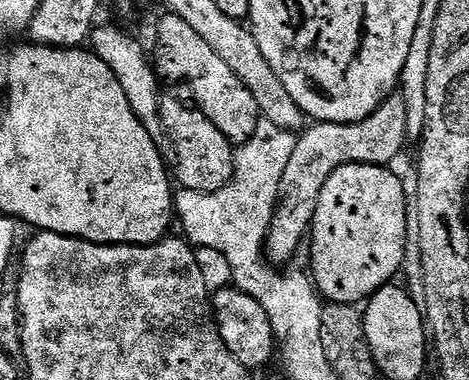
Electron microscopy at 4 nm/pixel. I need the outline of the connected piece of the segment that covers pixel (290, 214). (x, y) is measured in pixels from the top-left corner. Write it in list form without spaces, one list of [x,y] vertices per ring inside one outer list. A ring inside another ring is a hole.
[[[391,97],[382,103],[367,119],[359,123],[320,123],[315,122],[307,126],[305,131],[297,138],[294,144],[294,152],[288,161],[288,169],[284,169],[284,177],[280,181],[280,194],[278,205],[274,209],[274,216],[270,222],[270,234],[266,236],[265,254],[269,262],[274,265],[286,263],[298,250],[309,236],[310,229],[316,213],[316,205],[320,201],[320,193],[332,177],[336,169],[340,169],[349,163],[367,163],[373,167],[386,167],[397,154],[404,151],[408,143],[406,126],[408,125],[408,113],[406,101],[402,97]]]

